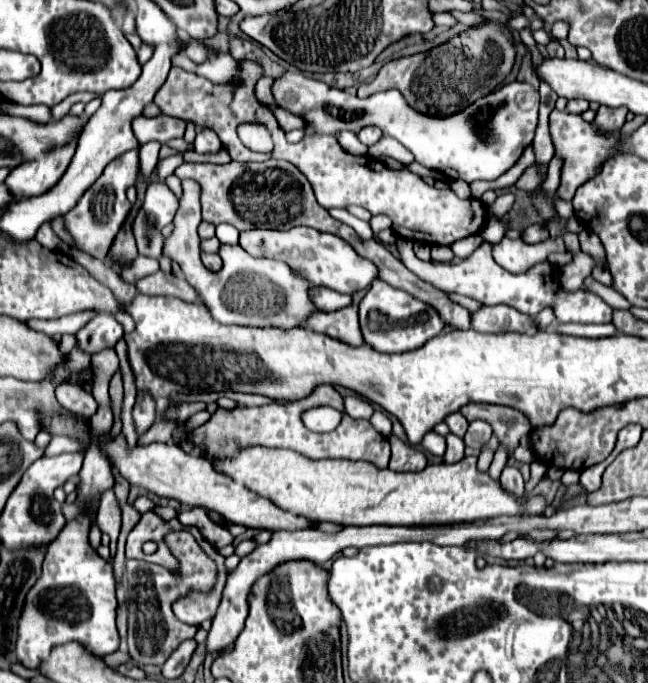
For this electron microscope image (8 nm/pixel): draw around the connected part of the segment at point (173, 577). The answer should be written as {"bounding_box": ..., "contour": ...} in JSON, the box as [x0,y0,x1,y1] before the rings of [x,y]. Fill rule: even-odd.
{"bounding_box":[124,530,216,666],"contour":[[[188,530],[170,532],[164,536],[166,546],[178,560],[178,570],[172,572],[164,566],[148,564],[144,560],[128,560],[124,578],[128,582],[128,652],[140,666],[166,662],[176,646],[188,638],[194,638],[196,626],[180,622],[172,612],[172,602],[186,596],[188,590],[210,590],[216,580],[216,564],[204,554],[194,536]]]}

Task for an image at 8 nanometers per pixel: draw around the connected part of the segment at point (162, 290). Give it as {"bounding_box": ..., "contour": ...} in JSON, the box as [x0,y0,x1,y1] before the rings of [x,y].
{"bounding_box":[136,270,198,302],"contour":[[[158,270],[136,282],[136,288],[148,296],[174,296],[184,302],[198,302],[198,292],[184,280]]]}

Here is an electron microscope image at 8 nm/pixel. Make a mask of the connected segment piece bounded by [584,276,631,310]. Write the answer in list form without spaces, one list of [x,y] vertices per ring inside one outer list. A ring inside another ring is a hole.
[[[592,276],[585,279],[584,285],[588,290],[600,296],[613,309],[628,310],[631,307],[628,300],[626,300],[626,298],[624,298],[620,293],[616,292],[612,287],[597,282]]]

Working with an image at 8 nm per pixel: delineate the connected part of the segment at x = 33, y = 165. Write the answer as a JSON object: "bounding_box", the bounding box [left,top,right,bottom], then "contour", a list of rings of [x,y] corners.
{"bounding_box":[6,140,76,200],"contour":[[[76,140],[70,142],[68,146],[50,150],[38,160],[24,162],[24,166],[18,166],[16,170],[12,170],[6,178],[10,194],[16,200],[22,200],[30,196],[40,196],[46,190],[50,190],[58,182],[58,178],[66,172],[72,160],[72,154],[76,150],[74,146],[76,146]]]}

